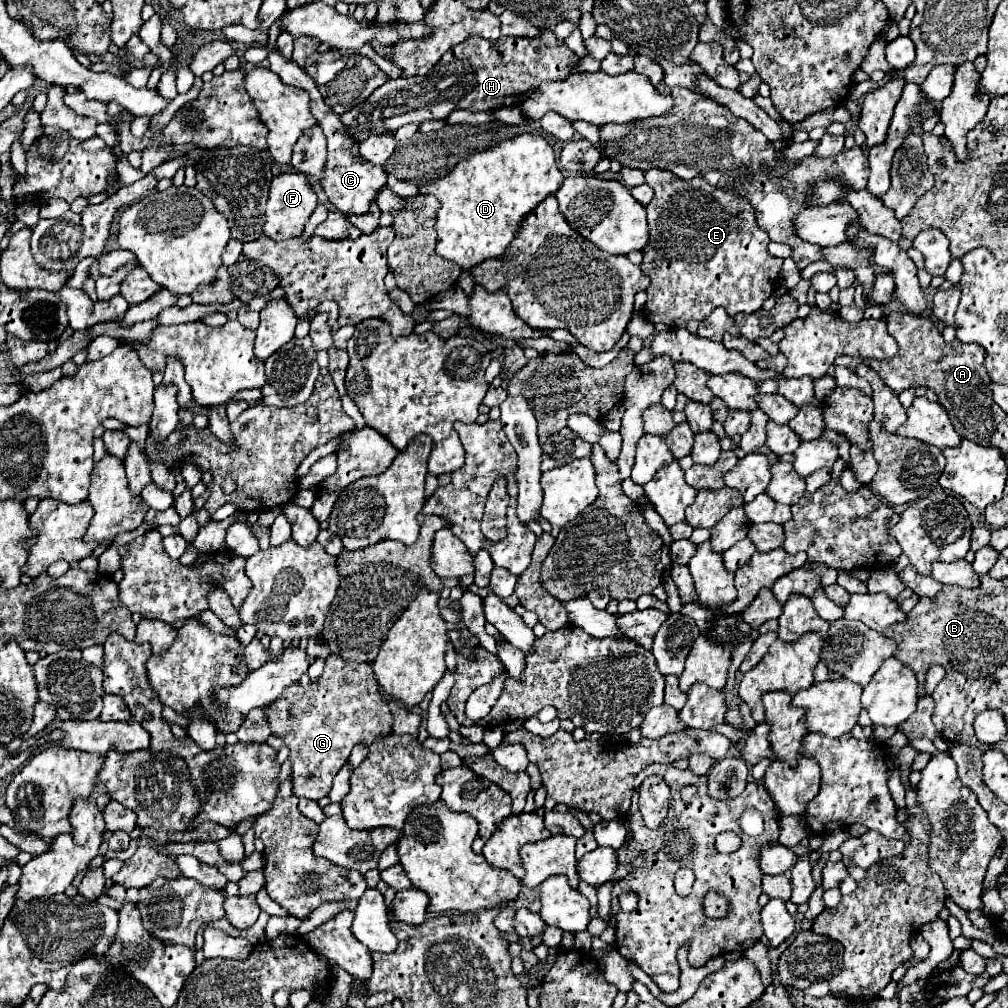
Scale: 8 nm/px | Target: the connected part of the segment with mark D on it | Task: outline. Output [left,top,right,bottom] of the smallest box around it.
[421,133,563,271]

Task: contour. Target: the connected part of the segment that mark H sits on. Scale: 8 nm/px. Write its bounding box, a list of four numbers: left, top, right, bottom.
[341,29,581,141]

